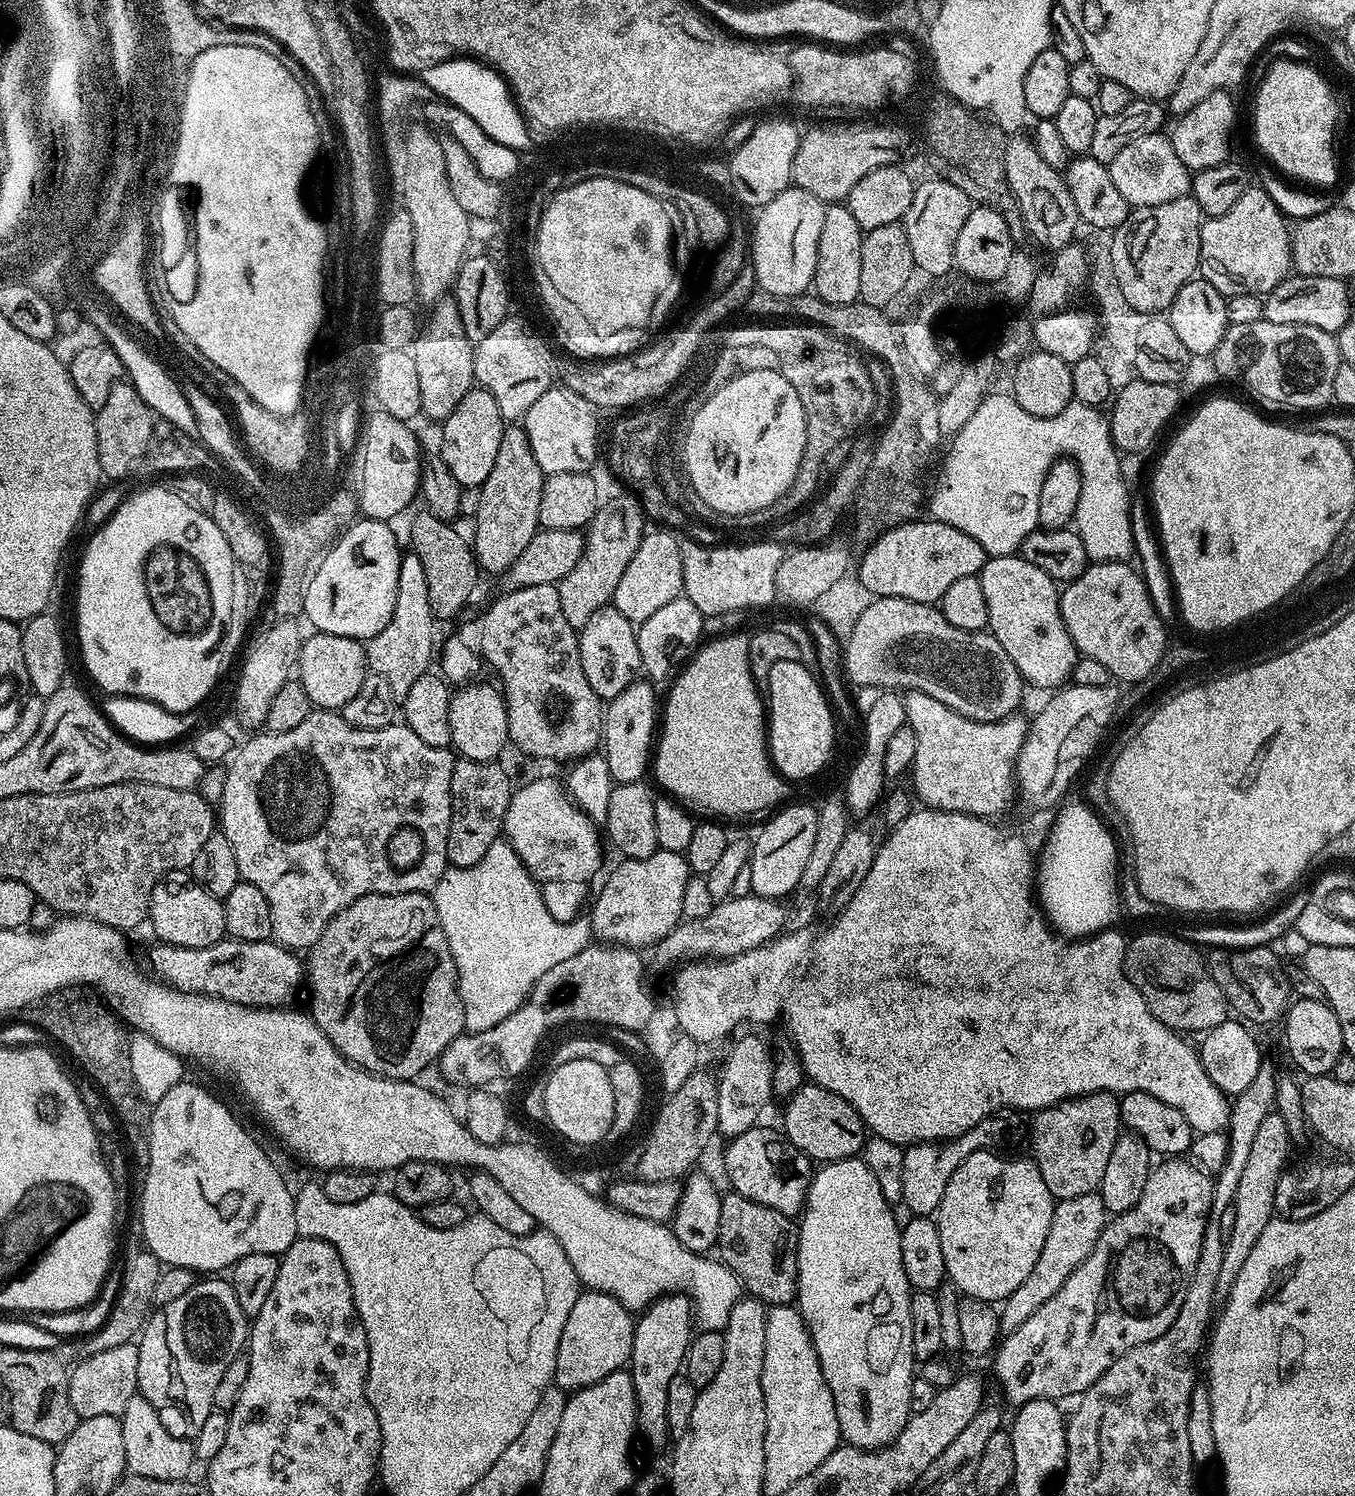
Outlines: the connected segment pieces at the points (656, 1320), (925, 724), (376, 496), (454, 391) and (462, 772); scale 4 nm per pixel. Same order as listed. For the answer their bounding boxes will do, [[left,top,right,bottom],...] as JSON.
[[630,1294,694,1448],[903,690,1029,818],[358,410,420,521],[414,298,474,422],[446,758,514,868]]

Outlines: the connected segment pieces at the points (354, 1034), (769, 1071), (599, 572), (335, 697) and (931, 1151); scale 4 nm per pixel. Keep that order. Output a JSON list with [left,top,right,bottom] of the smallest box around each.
[[306,892,464,1080],[717,1036,774,1138],[559,495,644,630],[296,632,367,711],[902,1110,1026,1216]]

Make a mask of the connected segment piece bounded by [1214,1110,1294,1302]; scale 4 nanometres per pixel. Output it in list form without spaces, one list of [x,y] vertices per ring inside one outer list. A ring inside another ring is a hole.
[[[1273,1110],[1266,1118],[1262,1118],[1258,1131],[1254,1134],[1254,1142],[1246,1161],[1244,1173],[1238,1182],[1238,1194],[1234,1194],[1232,1199],[1235,1225],[1228,1240],[1224,1241],[1222,1267],[1218,1273],[1218,1286],[1214,1286],[1217,1301],[1227,1301],[1230,1290],[1234,1286],[1234,1278],[1238,1278],[1238,1270],[1242,1270],[1242,1262],[1246,1262],[1246,1258],[1250,1258],[1250,1250],[1254,1250],[1258,1237],[1262,1235],[1262,1230],[1266,1230],[1266,1226],[1274,1218],[1278,1178],[1282,1178],[1284,1169],[1289,1167],[1288,1151],[1293,1148],[1294,1143],[1286,1128],[1286,1122],[1277,1111]]]

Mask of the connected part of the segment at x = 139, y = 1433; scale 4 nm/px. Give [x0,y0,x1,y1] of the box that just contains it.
[119,1395,194,1480]

